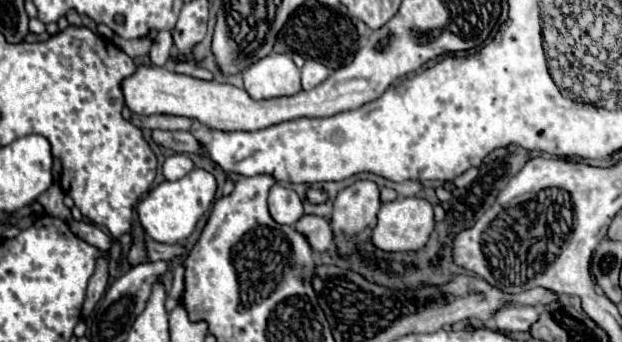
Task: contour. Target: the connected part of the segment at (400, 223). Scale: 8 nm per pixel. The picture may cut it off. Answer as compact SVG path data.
M404 197L382 203L378 211L378 223L372 231L372 241L382 251L416 251L422 249L434 229L432 203L420 197Z

